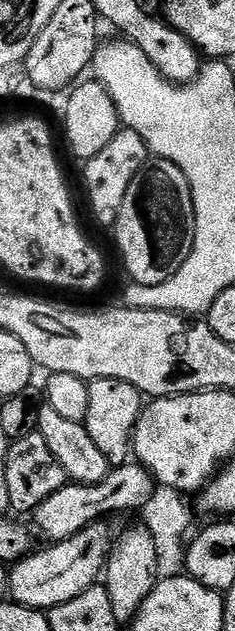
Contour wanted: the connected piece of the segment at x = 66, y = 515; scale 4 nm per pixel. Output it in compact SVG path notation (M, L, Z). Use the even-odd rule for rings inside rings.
M129 461L123 466L114 466L99 484L69 483L61 491L54 492L35 509L33 520L38 529L51 541L64 541L75 536L86 526L102 520L103 515L138 512L151 499L157 483L143 465Z

